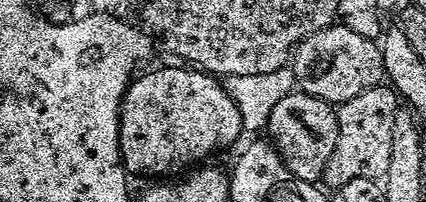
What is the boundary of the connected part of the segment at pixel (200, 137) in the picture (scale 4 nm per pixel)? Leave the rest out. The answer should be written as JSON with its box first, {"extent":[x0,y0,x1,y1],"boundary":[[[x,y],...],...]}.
{"extent":[119,64,244,176],"boundary":[[[183,64],[160,66],[160,70],[151,70],[148,74],[140,73],[123,94],[123,102],[119,106],[119,156],[123,159],[124,167],[132,171],[135,169],[139,174],[175,176],[210,159],[207,157],[214,150],[223,150],[226,146],[233,145],[239,134],[244,133],[243,121],[226,85],[216,75],[198,68],[188,68]]]}

